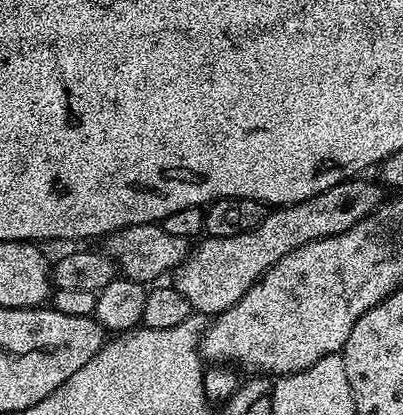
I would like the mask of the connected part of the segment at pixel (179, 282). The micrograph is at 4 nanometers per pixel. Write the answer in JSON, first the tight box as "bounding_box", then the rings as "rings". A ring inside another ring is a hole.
{"bounding_box":[174,180,384,315],"rings":[[[362,180],[342,181],[320,195],[312,195],[312,199],[275,208],[267,212],[264,223],[260,223],[260,227],[252,227],[252,231],[228,235],[224,239],[206,237],[199,240],[174,270],[174,289],[188,299],[195,314],[217,315],[228,311],[228,307],[236,304],[273,265],[284,259],[284,255],[313,241],[340,235],[373,213],[384,200],[384,189],[373,180]]]}

